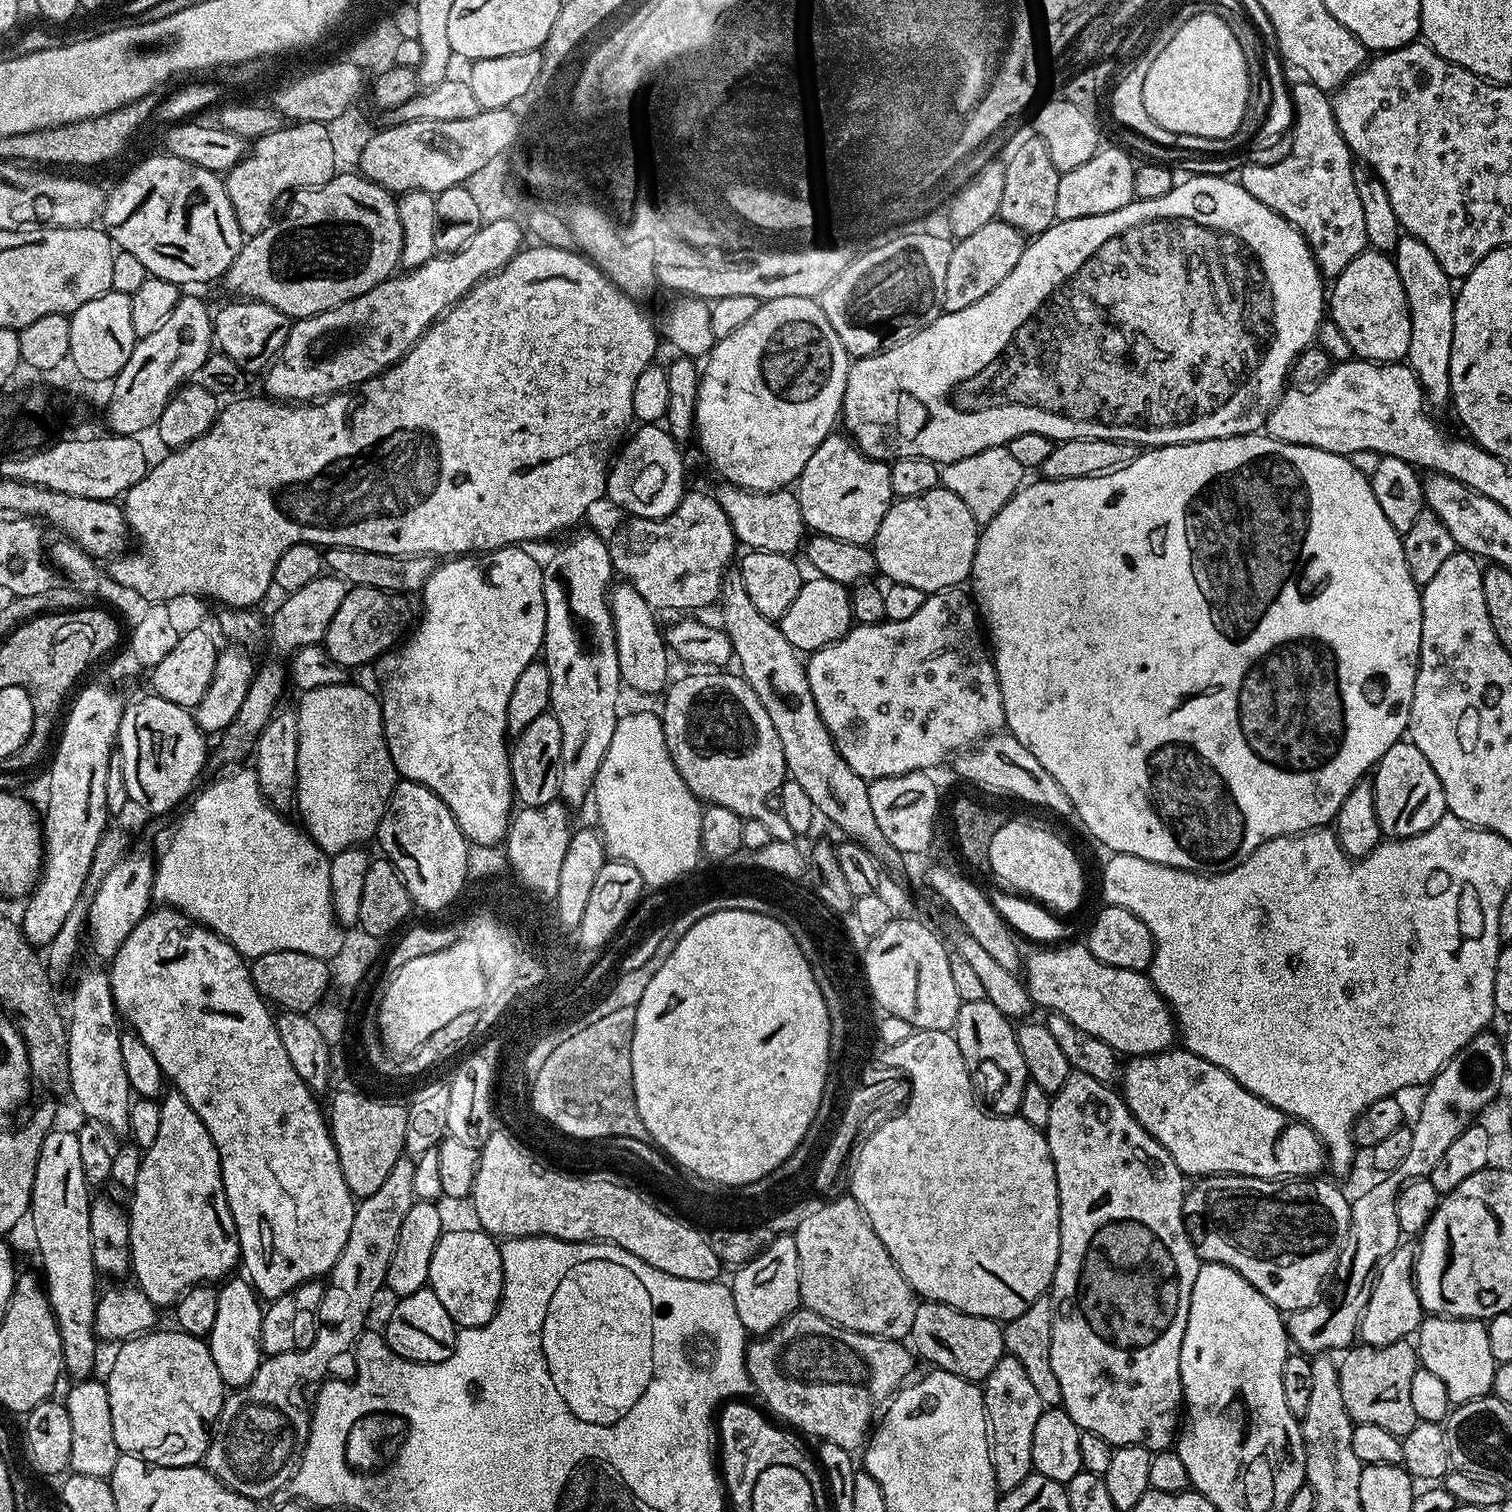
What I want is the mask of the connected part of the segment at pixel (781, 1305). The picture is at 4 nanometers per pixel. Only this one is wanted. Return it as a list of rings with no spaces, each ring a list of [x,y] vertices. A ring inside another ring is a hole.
[[[777,1235],[754,1259],[748,1264],[743,1264],[735,1269],[732,1284],[730,1283],[730,1294],[734,1298],[734,1310],[736,1318],[742,1322],[745,1333],[759,1338],[768,1335],[769,1332],[779,1328],[780,1323],[792,1315],[801,1307],[800,1302],[800,1275],[798,1274],[798,1246],[795,1235]]]

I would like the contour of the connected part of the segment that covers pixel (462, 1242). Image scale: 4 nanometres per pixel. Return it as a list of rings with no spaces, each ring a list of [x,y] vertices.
[[[460,1228],[457,1232],[445,1231],[440,1237],[438,1246],[434,1246],[434,1258],[430,1258],[427,1287],[438,1294],[442,1306],[446,1306],[446,1314],[455,1322],[457,1329],[482,1328],[490,1318],[494,1318],[496,1307],[500,1305],[500,1297],[504,1294],[504,1257],[500,1254],[500,1244],[483,1230],[471,1232],[468,1228]]]

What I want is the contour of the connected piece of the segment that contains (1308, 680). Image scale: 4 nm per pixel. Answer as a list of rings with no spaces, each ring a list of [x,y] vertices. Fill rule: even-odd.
[[[1253,434],[1150,448],[1141,451],[1139,456],[1135,456],[1121,468],[1115,468],[1113,472],[1102,472],[1099,476],[1061,480],[1036,478],[1033,484],[1028,482],[1019,488],[1010,498],[1010,502],[1006,502],[1006,506],[1002,506],[1002,510],[998,510],[998,514],[994,514],[994,518],[990,518],[990,522],[980,528],[972,563],[971,584],[970,595],[994,653],[1007,731],[1014,738],[1018,738],[1018,742],[1022,742],[1022,746],[1026,746],[1026,750],[1030,750],[1030,754],[1034,754],[1034,758],[1042,762],[1042,766],[1046,766],[1046,774],[1050,774],[1070,798],[1075,815],[1080,815],[1080,820],[1088,827],[1089,834],[1098,843],[1105,844],[1109,853],[1137,856],[1151,864],[1181,868],[1187,872],[1229,872],[1234,866],[1246,862],[1246,858],[1250,858],[1250,854],[1254,854],[1258,846],[1274,838],[1297,836],[1300,832],[1320,830],[1331,825],[1346,794],[1350,794],[1350,790],[1354,790],[1354,786],[1375,769],[1382,754],[1386,754],[1390,746],[1401,743],[1402,737],[1408,731],[1414,682],[1420,665],[1421,589],[1414,582],[1414,578],[1410,578],[1410,566],[1406,566],[1401,533],[1396,532],[1394,526],[1390,526],[1386,514],[1382,514],[1382,506],[1378,506],[1378,498],[1374,498],[1371,479],[1354,470],[1349,457],[1301,444],[1287,444],[1267,434]]]

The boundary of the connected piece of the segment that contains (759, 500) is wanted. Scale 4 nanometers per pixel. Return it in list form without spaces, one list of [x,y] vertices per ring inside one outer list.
[[[727,482],[719,486],[721,488],[714,492],[716,501],[720,503],[722,510],[726,510],[726,518],[730,518],[730,526],[737,541],[745,549],[783,556],[792,556],[801,551],[806,540],[806,525],[795,491],[751,492],[749,488],[740,488],[737,484]]]

